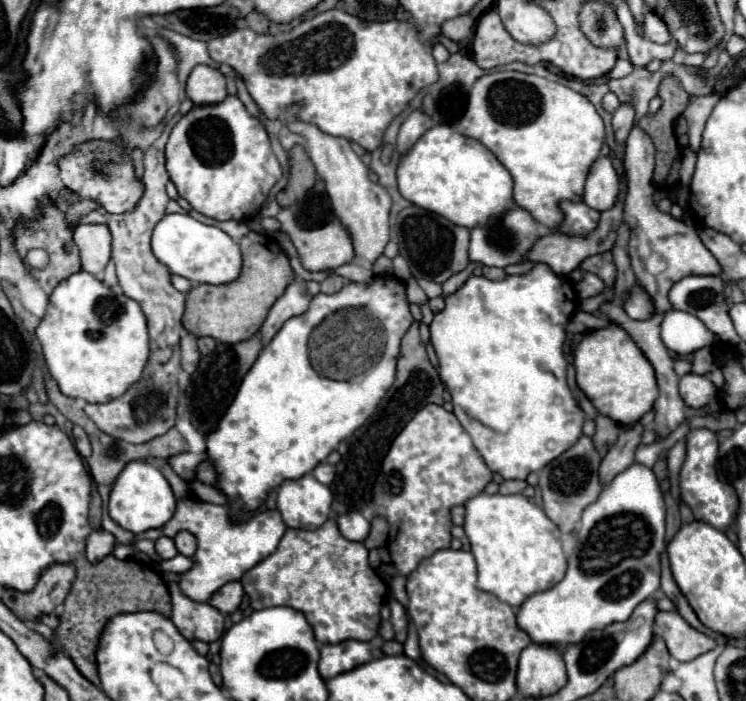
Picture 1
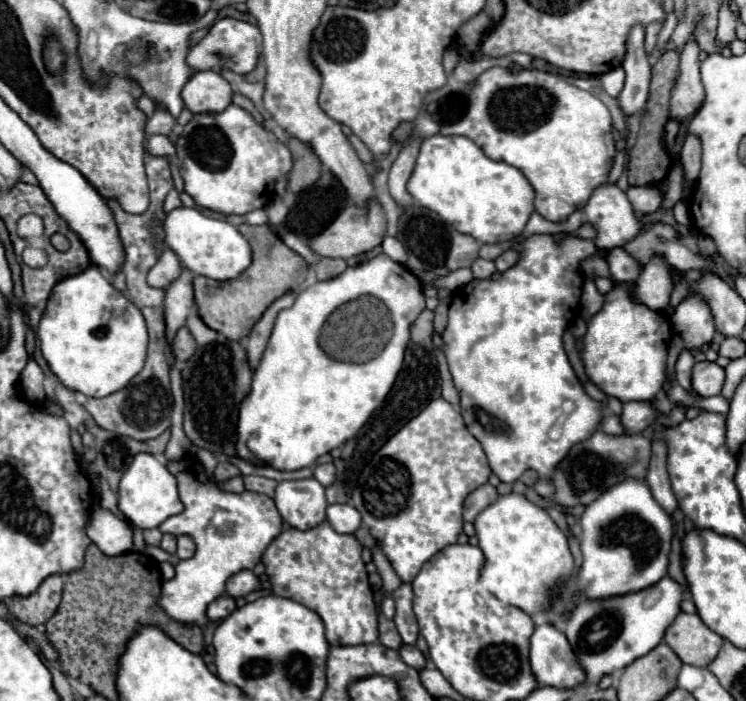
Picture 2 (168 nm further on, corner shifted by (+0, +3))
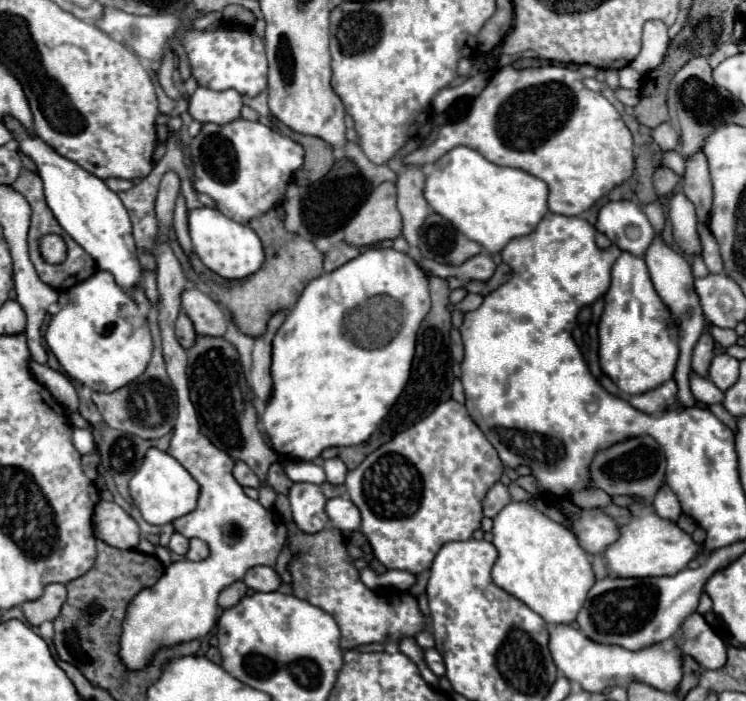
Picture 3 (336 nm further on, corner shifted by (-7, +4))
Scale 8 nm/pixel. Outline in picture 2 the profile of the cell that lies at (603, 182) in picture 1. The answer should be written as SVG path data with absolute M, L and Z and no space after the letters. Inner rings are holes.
M612 183L594 189L584 207L586 221L598 231L594 243L600 251L610 251L624 245L640 231L640 221L626 197L626 193Z

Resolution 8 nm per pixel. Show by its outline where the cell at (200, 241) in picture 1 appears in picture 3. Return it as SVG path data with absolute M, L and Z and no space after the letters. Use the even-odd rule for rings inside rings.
M203 206L203 208L191 210L189 212L189 234L191 234L191 240L193 240L193 250L203 260L203 264L223 278L251 276L263 264L263 260L261 260L261 240L253 232L253 228L223 216L217 208Z

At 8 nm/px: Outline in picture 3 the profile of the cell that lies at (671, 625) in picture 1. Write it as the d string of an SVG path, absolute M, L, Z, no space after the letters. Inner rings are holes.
M693 612L683 622L683 636L677 640L677 646L705 670L719 670L727 662L727 646L699 612Z

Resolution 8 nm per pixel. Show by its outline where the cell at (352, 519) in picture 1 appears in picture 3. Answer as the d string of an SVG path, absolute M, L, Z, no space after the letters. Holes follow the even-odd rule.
M331 498L327 500L325 512L333 524L333 528L349 534L359 528L359 508L351 504L349 498Z

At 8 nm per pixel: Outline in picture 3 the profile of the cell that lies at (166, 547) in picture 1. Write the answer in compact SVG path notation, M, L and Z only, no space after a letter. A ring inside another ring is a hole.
M175 532L175 534L171 536L171 544L169 544L169 548L171 548L175 554L185 556L185 554L187 554L187 550L189 550L189 540L187 540L183 534Z

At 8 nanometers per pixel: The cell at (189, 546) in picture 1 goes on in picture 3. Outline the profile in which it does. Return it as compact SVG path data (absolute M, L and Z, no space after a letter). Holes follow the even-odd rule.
M193 538L191 540L191 548L187 552L187 560L203 560L207 556L209 556L209 546L203 540Z

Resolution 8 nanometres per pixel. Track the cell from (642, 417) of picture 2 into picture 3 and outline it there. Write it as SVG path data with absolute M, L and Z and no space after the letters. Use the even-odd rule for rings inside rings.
M671 378L671 380L663 382L661 386L649 390L649 392L643 392L643 394L637 394L637 396L629 396L629 402L641 412L659 414L659 410L665 412L667 408L671 408L675 404L675 398L677 398L677 384Z

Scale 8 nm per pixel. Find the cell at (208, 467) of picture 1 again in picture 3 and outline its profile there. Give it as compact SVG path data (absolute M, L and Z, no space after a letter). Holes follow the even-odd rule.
M235 462L233 476L235 476L235 480L237 480L241 486L251 486L251 488L259 488L259 486L261 486L259 478L257 478L257 476L251 472L251 468L247 468L247 464L243 464L243 462Z

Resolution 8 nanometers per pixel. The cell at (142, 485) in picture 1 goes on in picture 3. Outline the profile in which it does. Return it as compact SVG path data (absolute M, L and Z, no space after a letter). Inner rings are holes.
M151 448L147 452L143 466L131 478L129 490L133 496L133 504L141 510L143 518L155 526L173 522L173 520L193 512L197 506L197 498L199 498L197 480L173 456L169 456L167 452L161 452L157 448Z

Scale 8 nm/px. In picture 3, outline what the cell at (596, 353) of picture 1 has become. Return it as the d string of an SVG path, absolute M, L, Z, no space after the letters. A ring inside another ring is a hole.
M623 252L613 264L611 288L605 294L605 310L599 322L601 370L623 394L643 394L673 376L677 356L677 328L647 276L643 258Z

